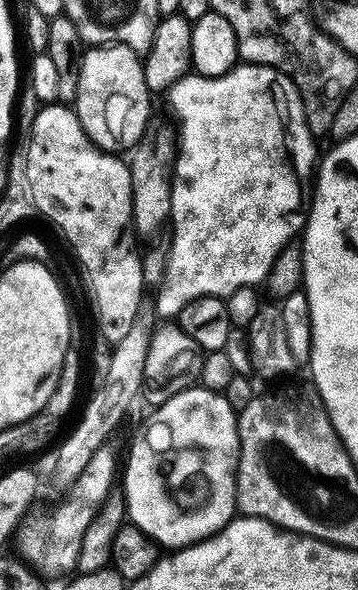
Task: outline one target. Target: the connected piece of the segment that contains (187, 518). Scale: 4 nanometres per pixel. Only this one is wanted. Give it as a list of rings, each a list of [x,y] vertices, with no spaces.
[[[192,385],[154,408],[147,428],[131,443],[127,468],[122,468],[121,494],[127,501],[127,519],[163,549],[182,549],[217,534],[236,518],[235,474],[239,468],[237,412],[220,392]]]

